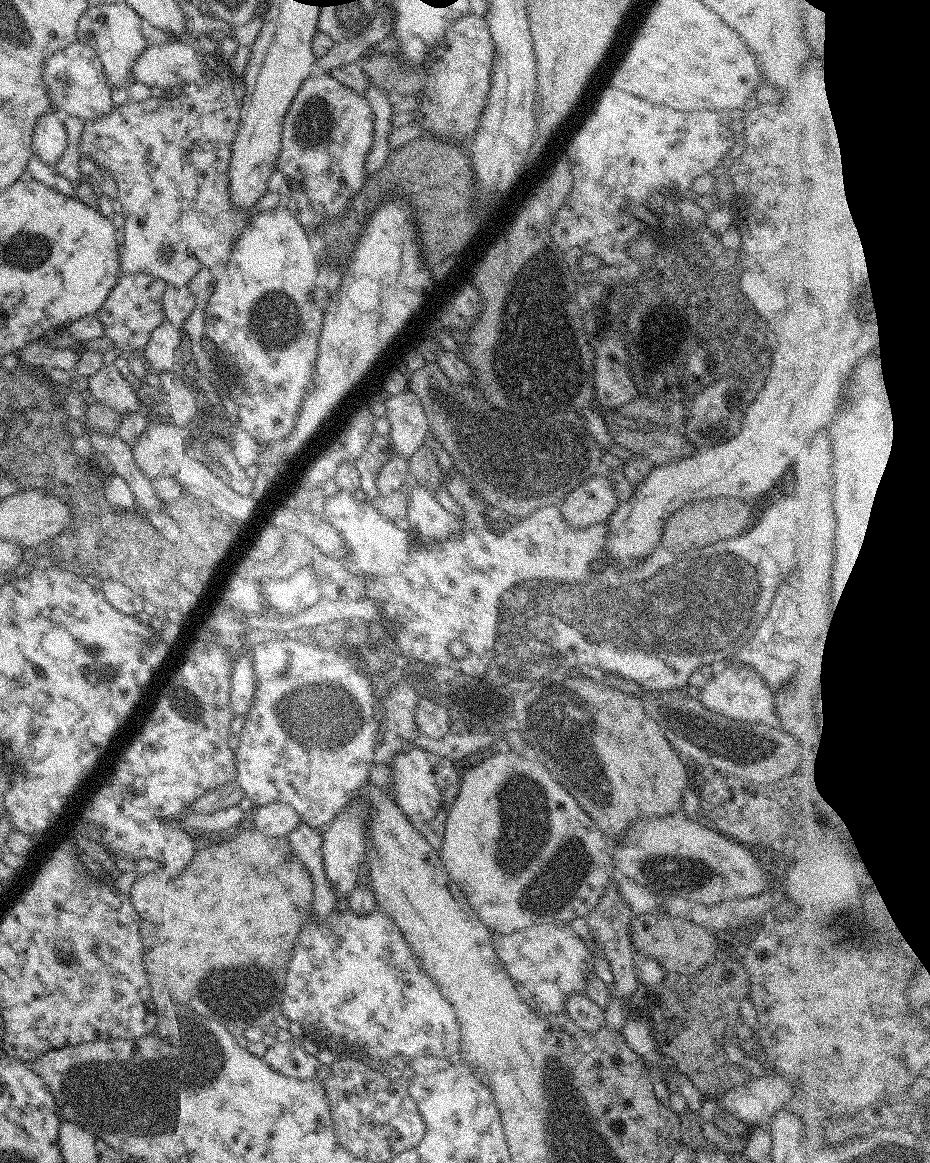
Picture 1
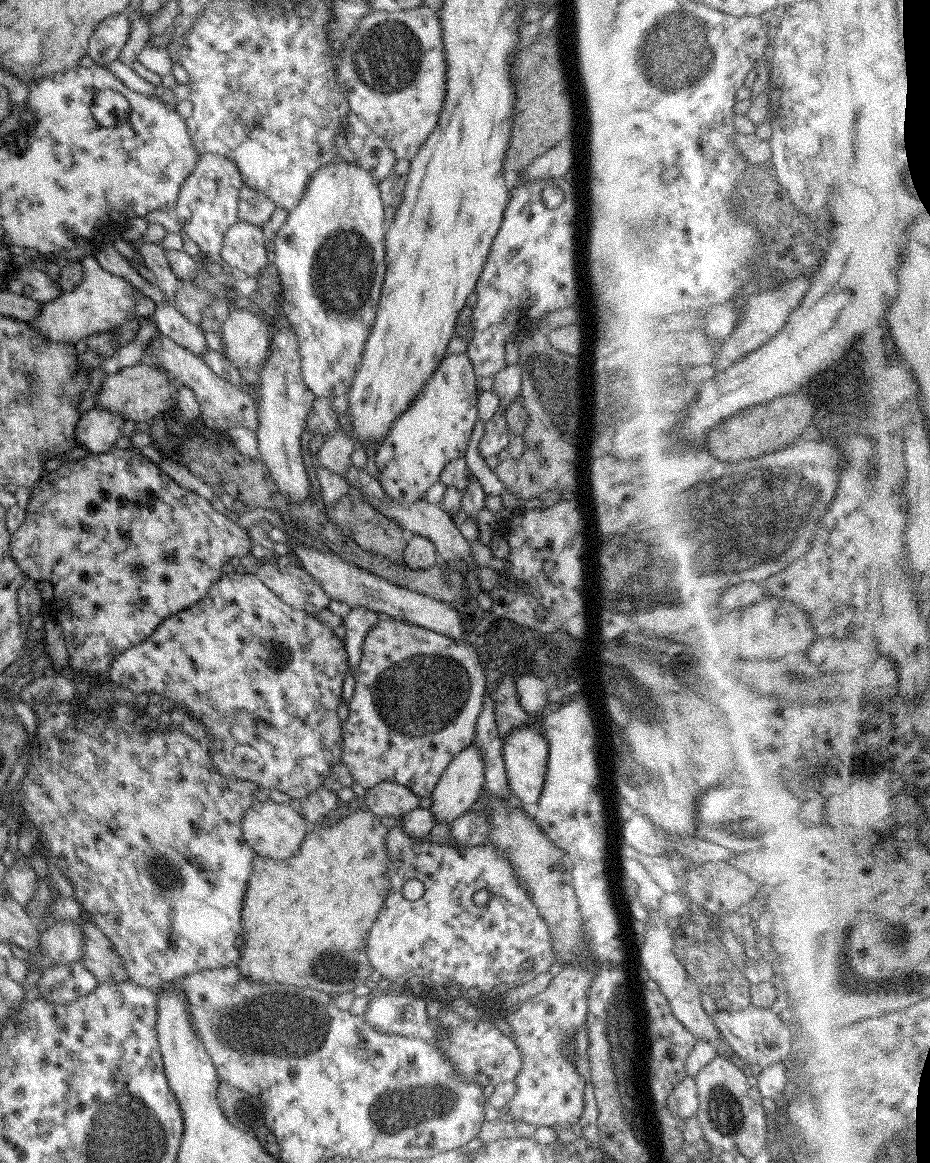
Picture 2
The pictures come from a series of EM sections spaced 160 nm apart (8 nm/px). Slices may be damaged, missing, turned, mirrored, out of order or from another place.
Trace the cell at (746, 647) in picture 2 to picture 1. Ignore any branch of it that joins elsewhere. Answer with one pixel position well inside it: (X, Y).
(739, 694)

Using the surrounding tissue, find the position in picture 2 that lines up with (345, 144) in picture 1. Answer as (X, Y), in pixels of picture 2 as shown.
(428, 76)

